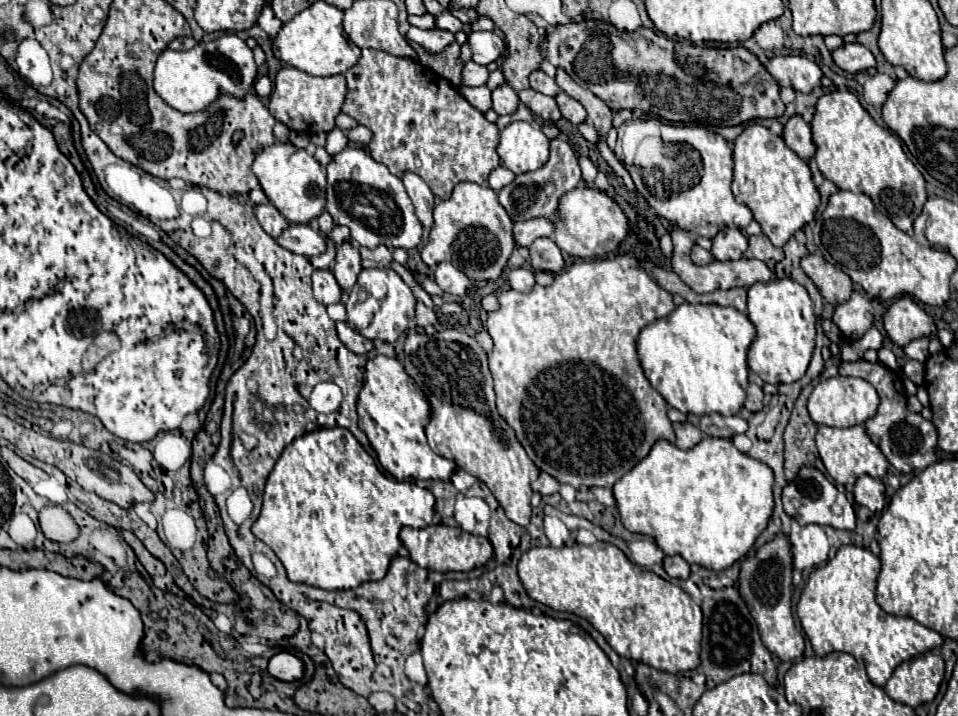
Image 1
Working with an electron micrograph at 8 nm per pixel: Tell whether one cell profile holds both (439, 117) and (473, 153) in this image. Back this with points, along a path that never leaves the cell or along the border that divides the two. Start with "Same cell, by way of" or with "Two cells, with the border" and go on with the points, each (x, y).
Same cell, by way of (473, 122), (474, 137)

